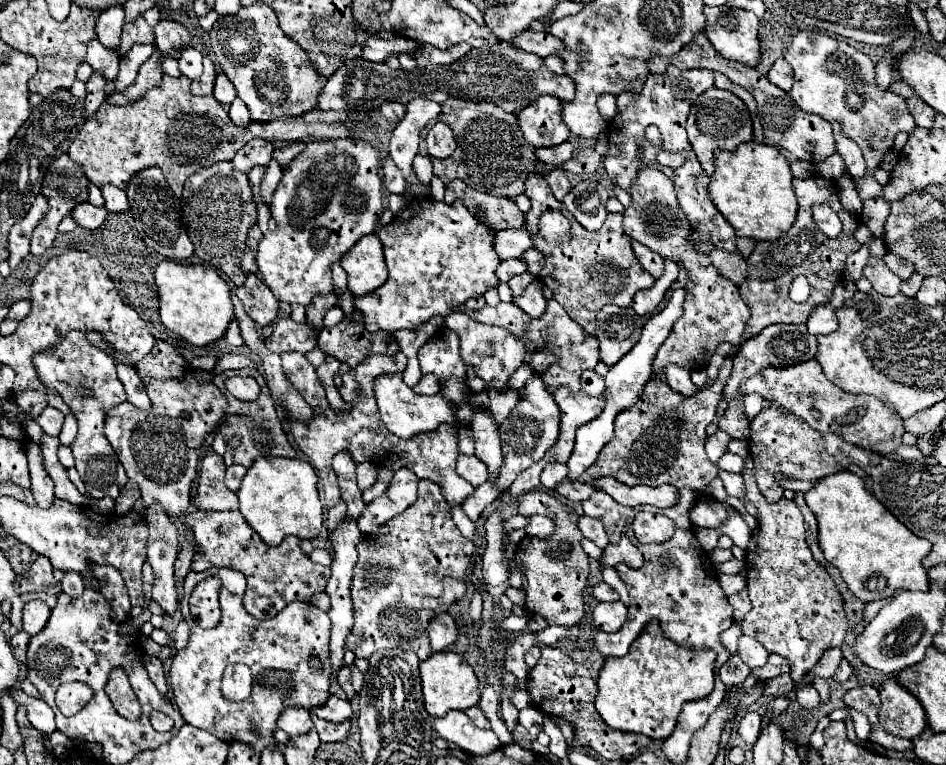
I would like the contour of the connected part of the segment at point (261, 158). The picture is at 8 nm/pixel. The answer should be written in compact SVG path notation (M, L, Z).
M251 139L235 155L233 167L239 169L239 171L243 171L243 173L247 173L255 165L267 167L269 161L271 161L271 153L273 153L273 143L263 141L263 139Z

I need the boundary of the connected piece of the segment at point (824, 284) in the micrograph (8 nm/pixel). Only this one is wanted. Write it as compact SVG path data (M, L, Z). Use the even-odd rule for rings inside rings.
M815 175L809 179L793 179L793 189L799 199L799 213L793 227L785 233L785 237L777 241L759 241L753 249L753 253L747 257L747 281L739 285L743 301L751 309L751 319L747 325L747 335L757 335L763 327L771 323L805 323L809 319L809 313L825 305L831 299L833 287L841 281L845 259L849 253L855 253L861 243L853 239L853 231L859 225L859 219L851 213L847 213L837 197L837 187L833 181ZM813 203L827 203L841 219L843 231L837 239L827 239L815 225L811 217L811 205ZM797 275L805 275L811 285L811 295L805 303L793 303L789 299L789 287Z

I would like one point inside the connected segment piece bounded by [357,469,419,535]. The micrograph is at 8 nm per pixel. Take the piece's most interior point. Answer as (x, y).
(402, 492)

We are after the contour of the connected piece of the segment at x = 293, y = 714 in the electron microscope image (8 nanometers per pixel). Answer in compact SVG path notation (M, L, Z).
M297 707L287 709L287 713L281 713L277 723L279 723L279 729L283 729L289 737L297 737L297 735L309 733L313 729L313 721L311 721L309 713L305 709L297 709Z

